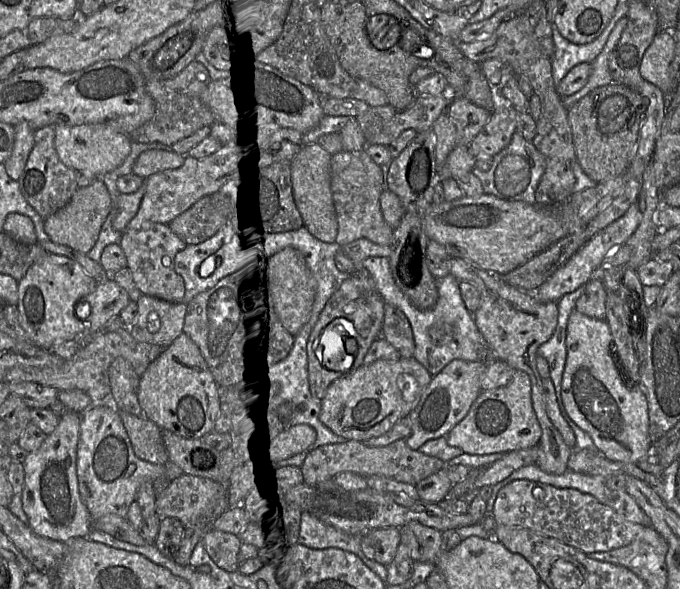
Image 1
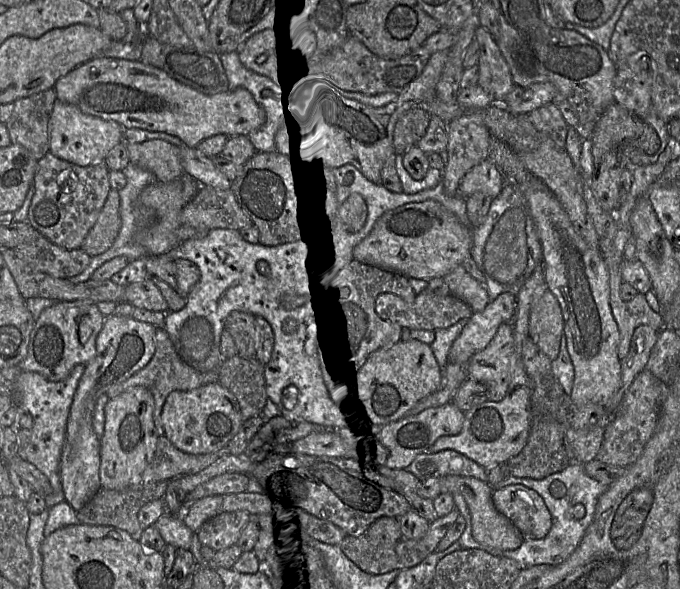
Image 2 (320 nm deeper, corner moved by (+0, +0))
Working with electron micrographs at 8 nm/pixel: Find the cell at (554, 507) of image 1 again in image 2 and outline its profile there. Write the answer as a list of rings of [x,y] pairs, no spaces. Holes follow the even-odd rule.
[[[510,484],[492,492],[498,512],[508,518],[523,538],[544,538],[552,526],[552,516],[543,498],[522,484]]]

